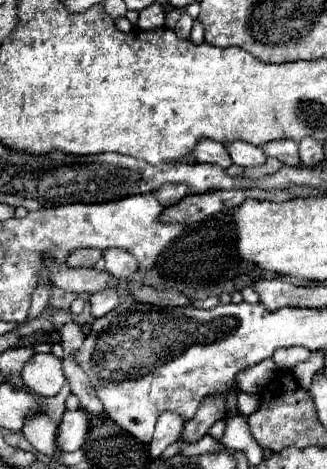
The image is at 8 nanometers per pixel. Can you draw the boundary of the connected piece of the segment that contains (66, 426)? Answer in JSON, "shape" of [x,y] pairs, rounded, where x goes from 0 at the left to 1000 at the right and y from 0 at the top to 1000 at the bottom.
{"shape":[[[202,874],[196,891],[183,896],[177,921],[171,921],[171,951],[183,951],[190,964],[226,964],[257,951],[269,925],[269,887],[245,874]]]}

